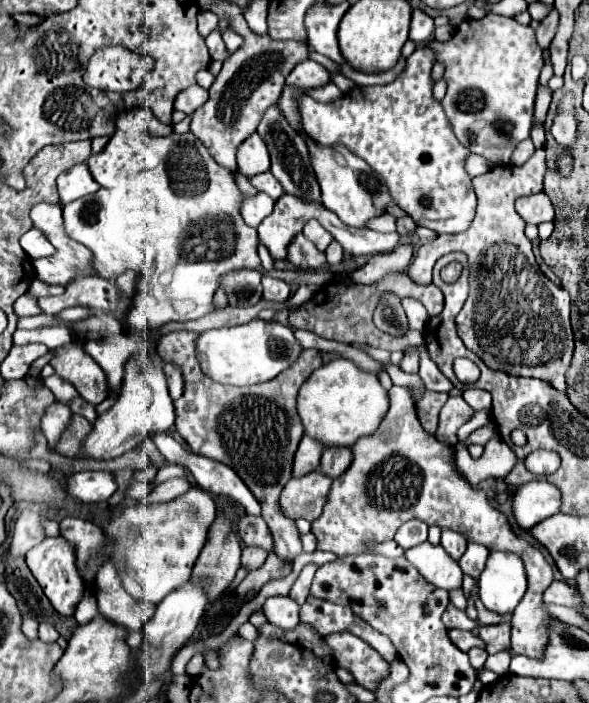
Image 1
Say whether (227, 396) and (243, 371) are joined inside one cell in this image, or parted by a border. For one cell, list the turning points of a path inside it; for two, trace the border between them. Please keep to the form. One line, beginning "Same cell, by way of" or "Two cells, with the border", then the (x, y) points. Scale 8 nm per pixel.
Two cells, with the border (200, 366), (201, 371), (209, 379), (221, 383), (221, 385), (235, 387), (246, 387), (264, 383), (274, 379), (283, 371)

